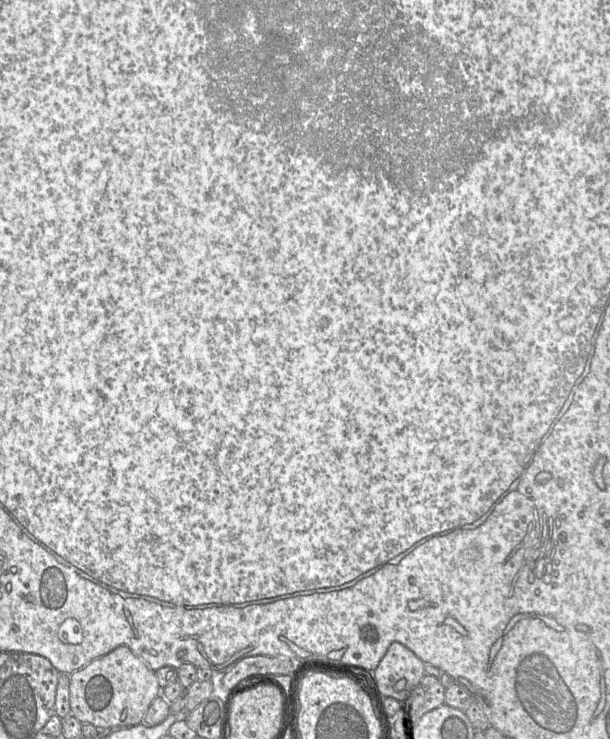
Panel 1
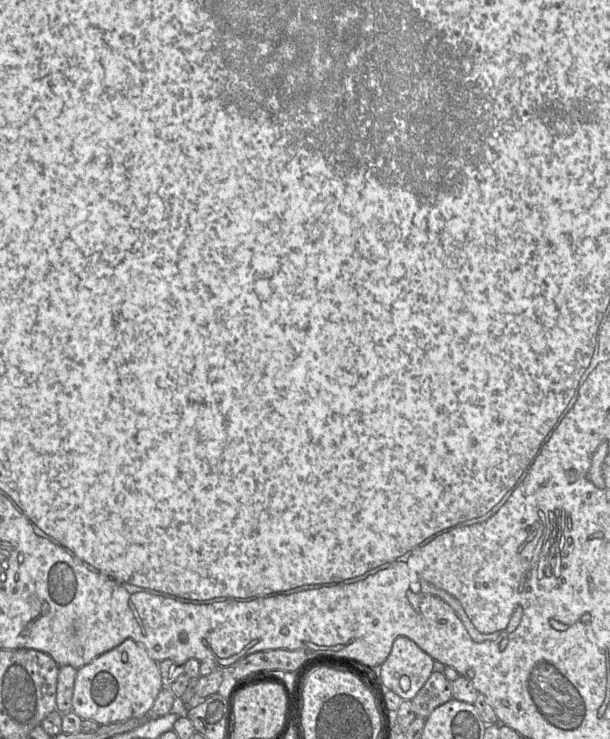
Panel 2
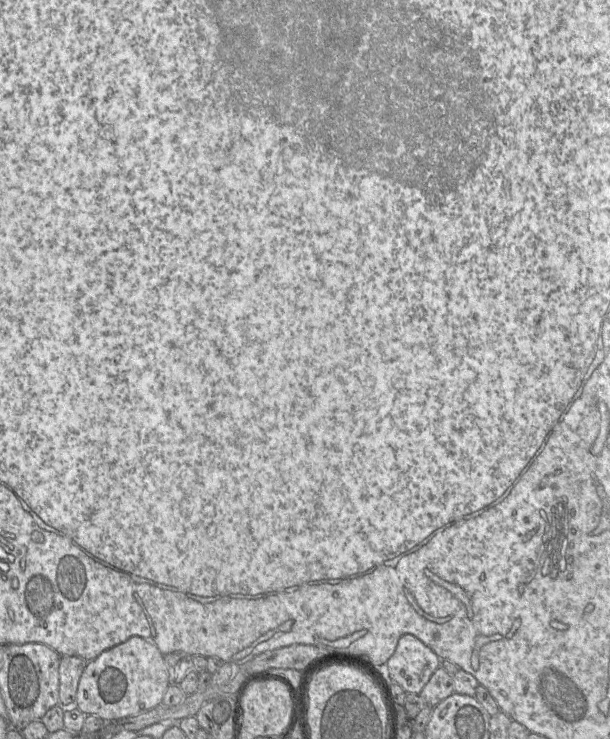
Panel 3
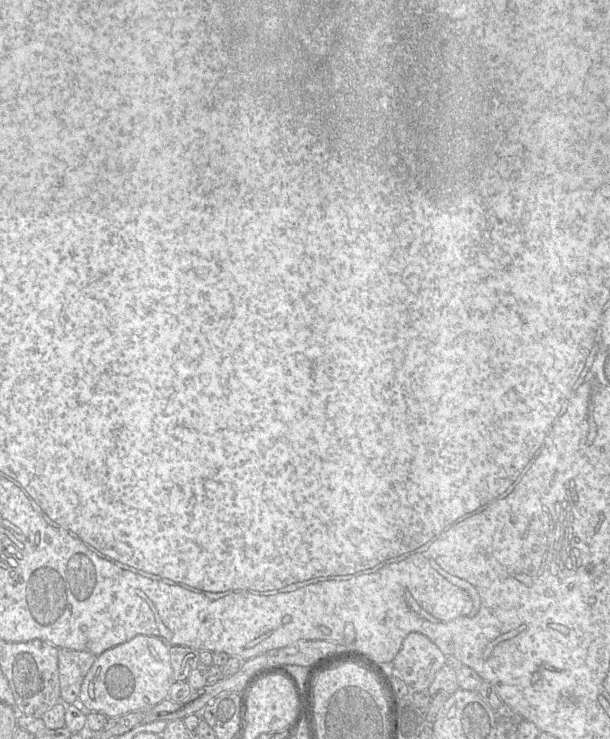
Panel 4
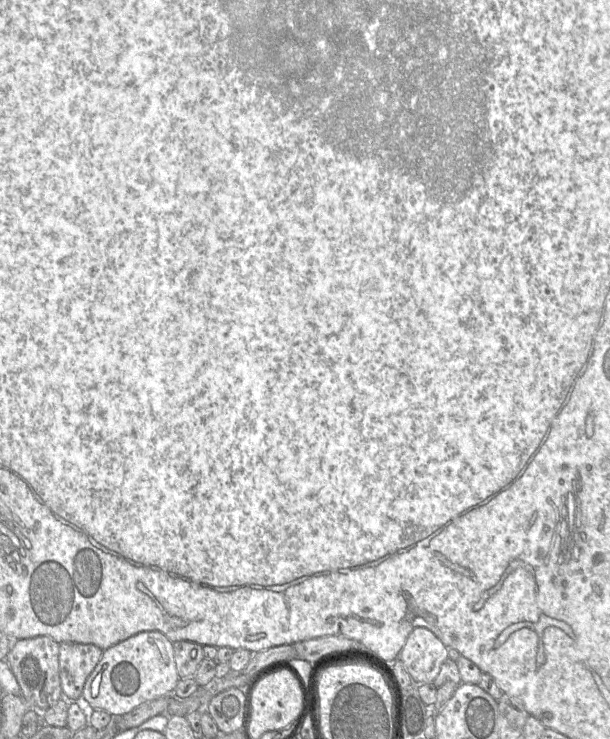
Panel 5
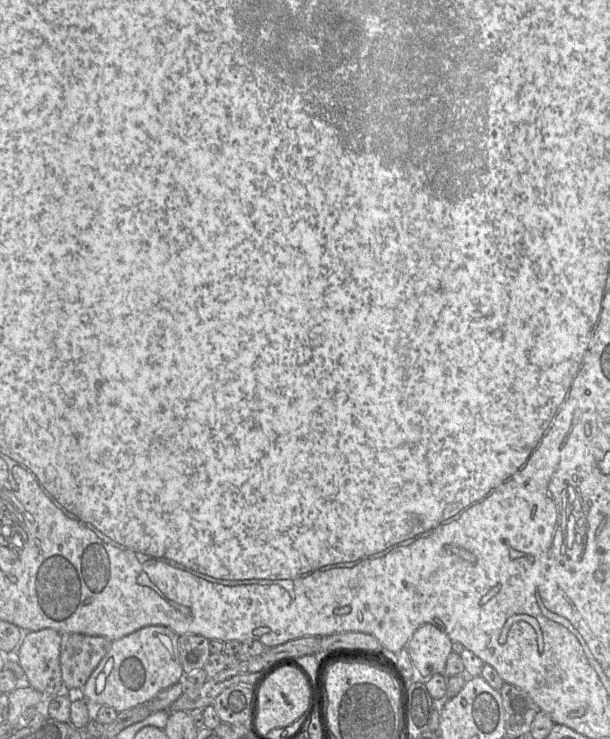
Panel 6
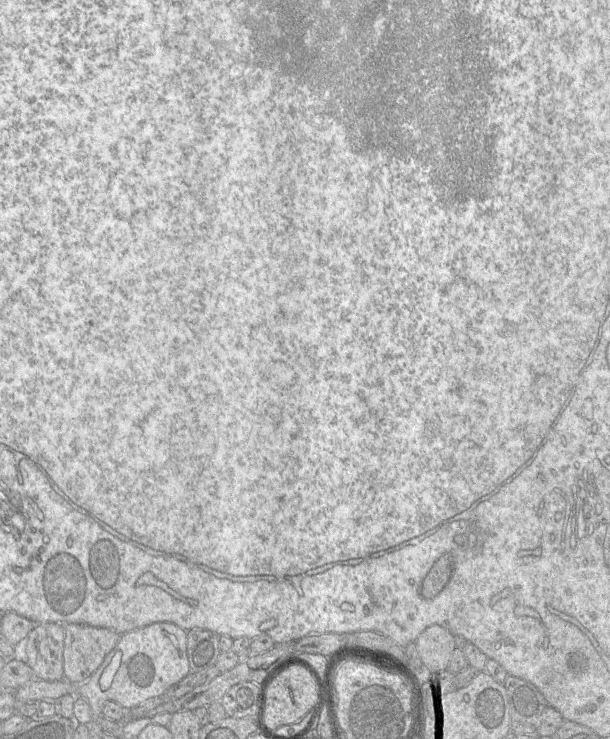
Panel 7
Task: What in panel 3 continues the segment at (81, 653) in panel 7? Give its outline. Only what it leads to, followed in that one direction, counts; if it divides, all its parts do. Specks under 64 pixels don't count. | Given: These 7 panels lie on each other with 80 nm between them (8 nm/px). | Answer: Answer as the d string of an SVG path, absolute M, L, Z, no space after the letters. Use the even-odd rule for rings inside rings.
M61 656L59 664L59 704L64 709L76 705L79 680L88 662L79 656Z

